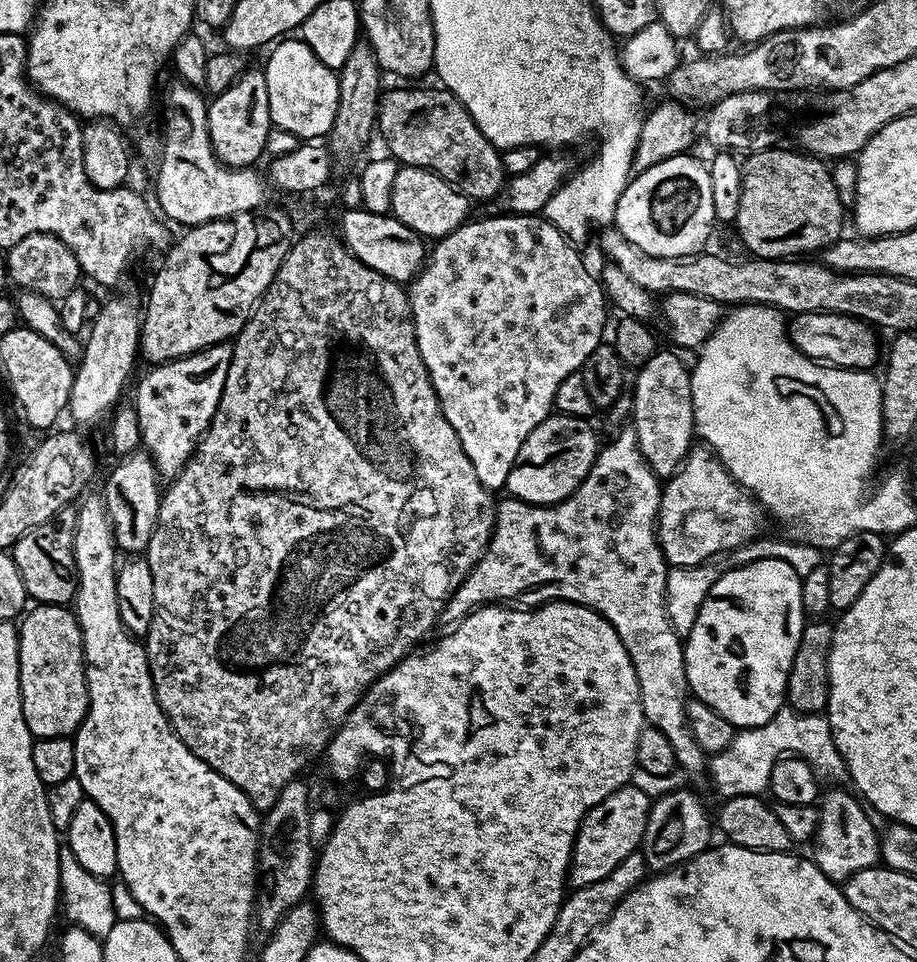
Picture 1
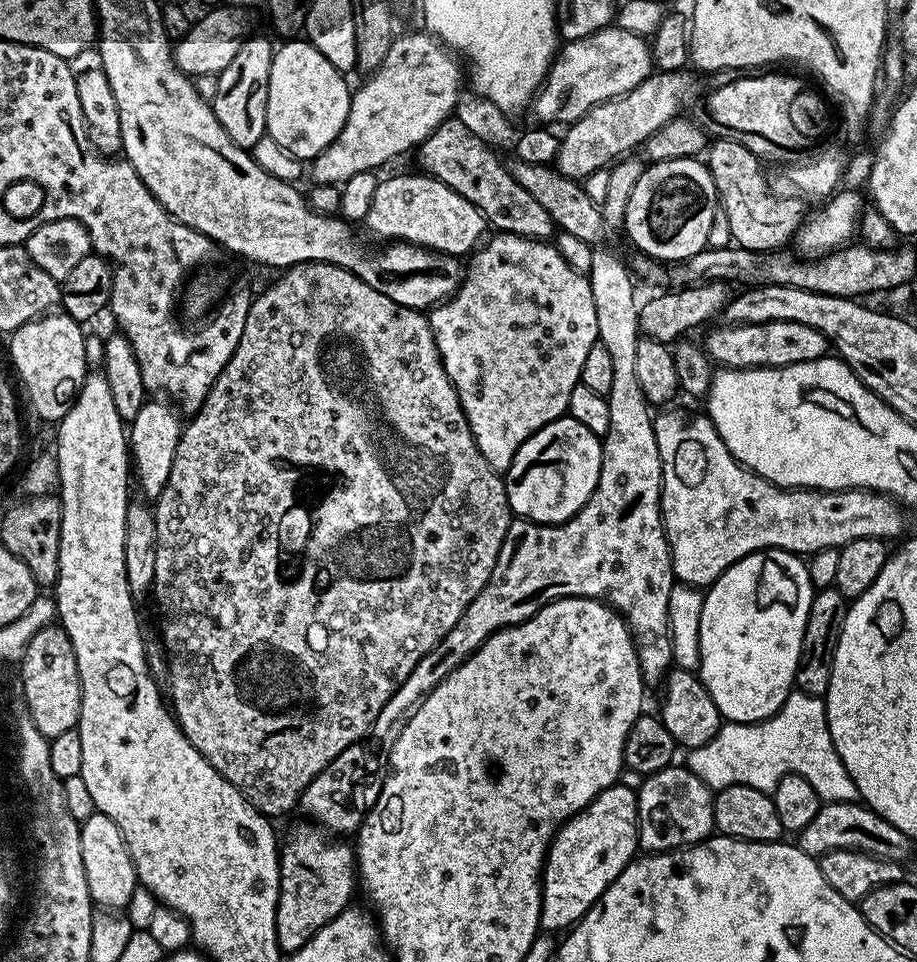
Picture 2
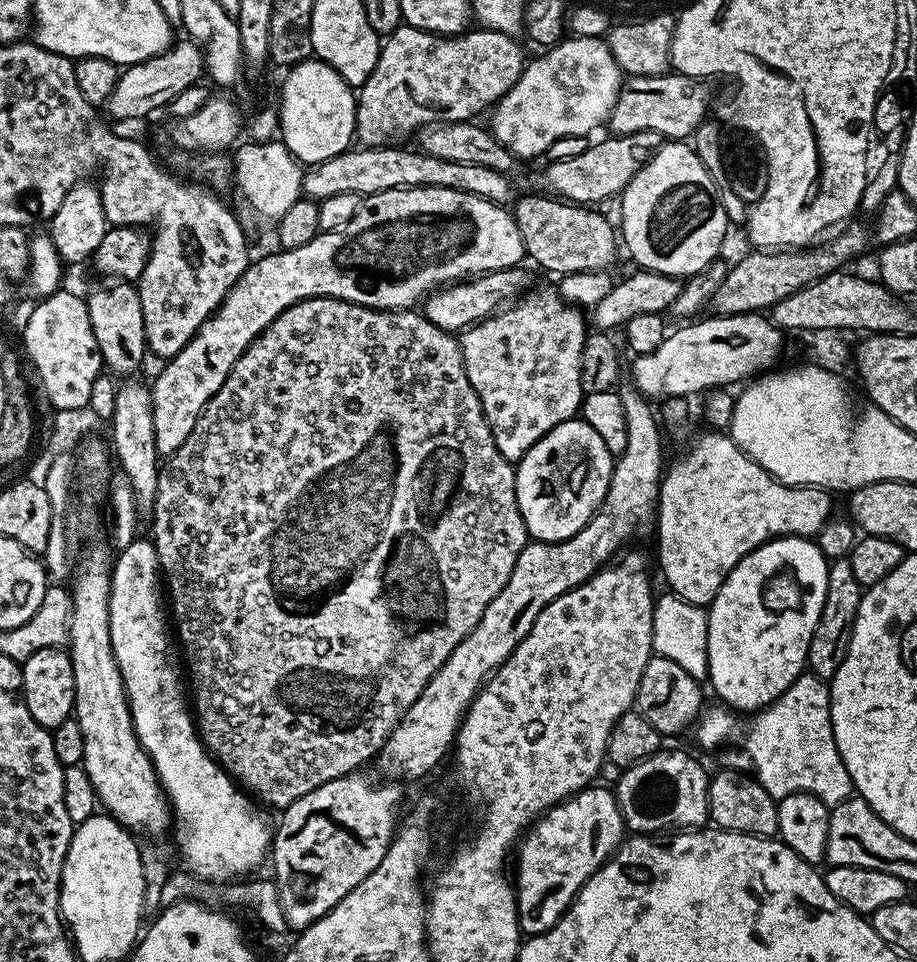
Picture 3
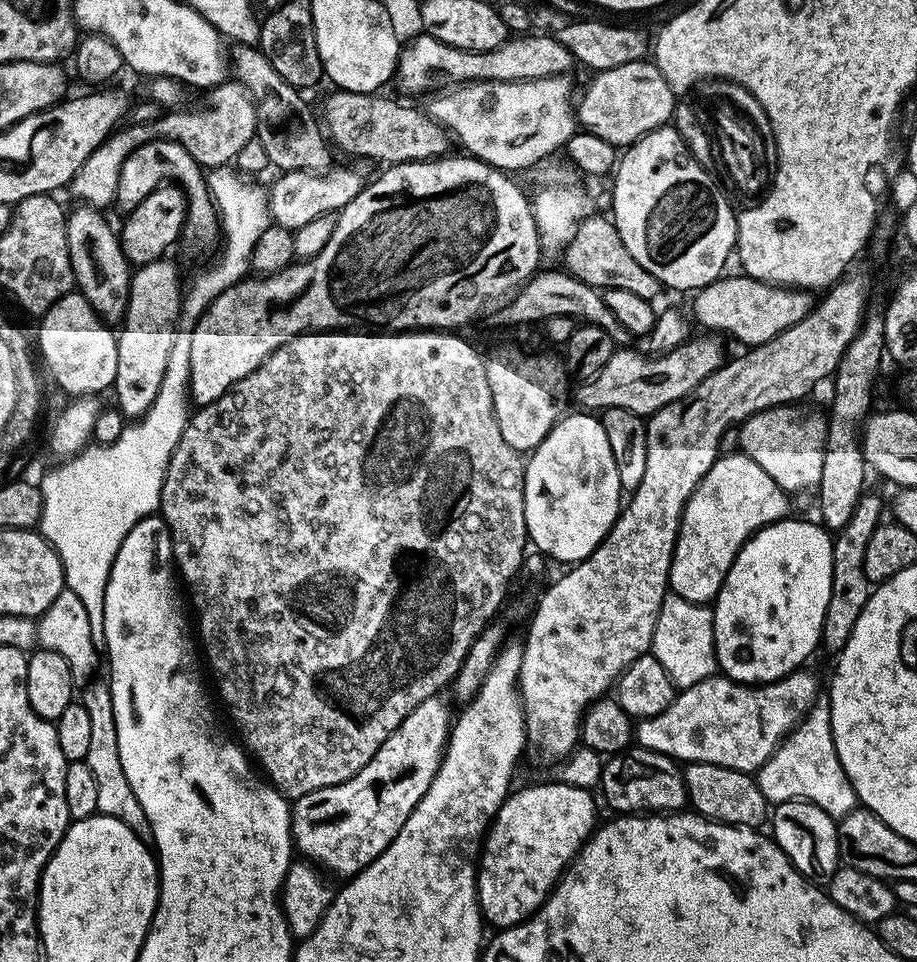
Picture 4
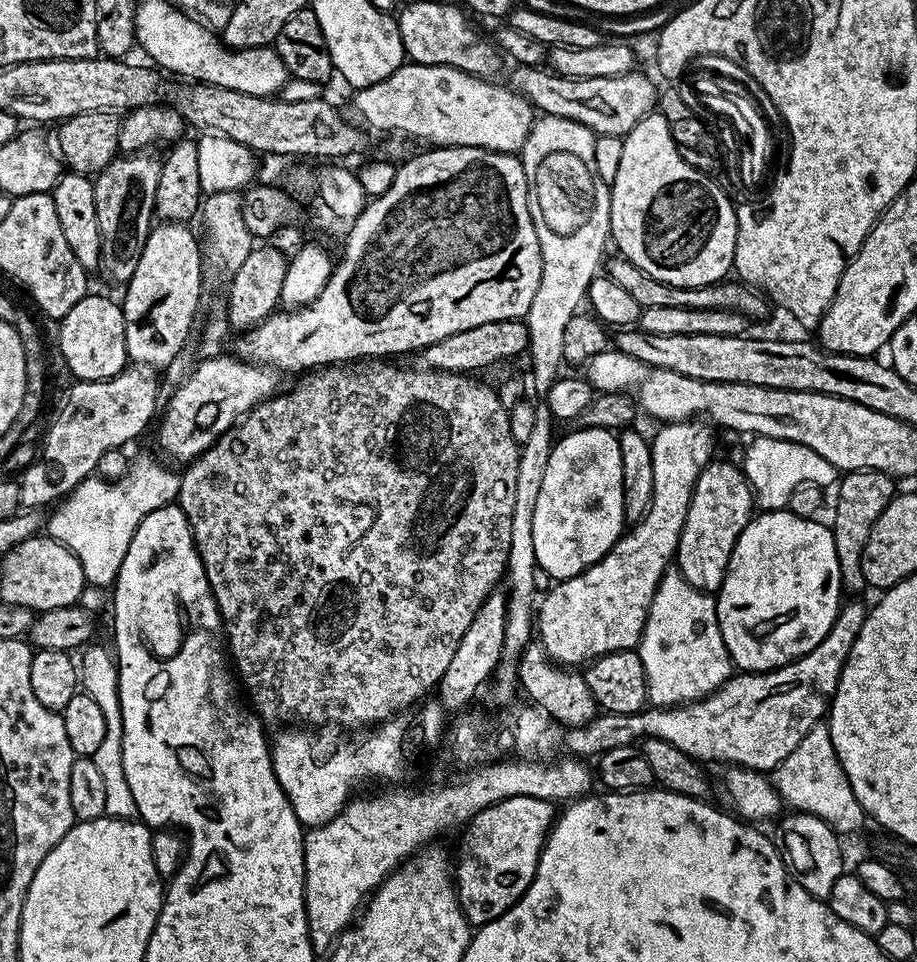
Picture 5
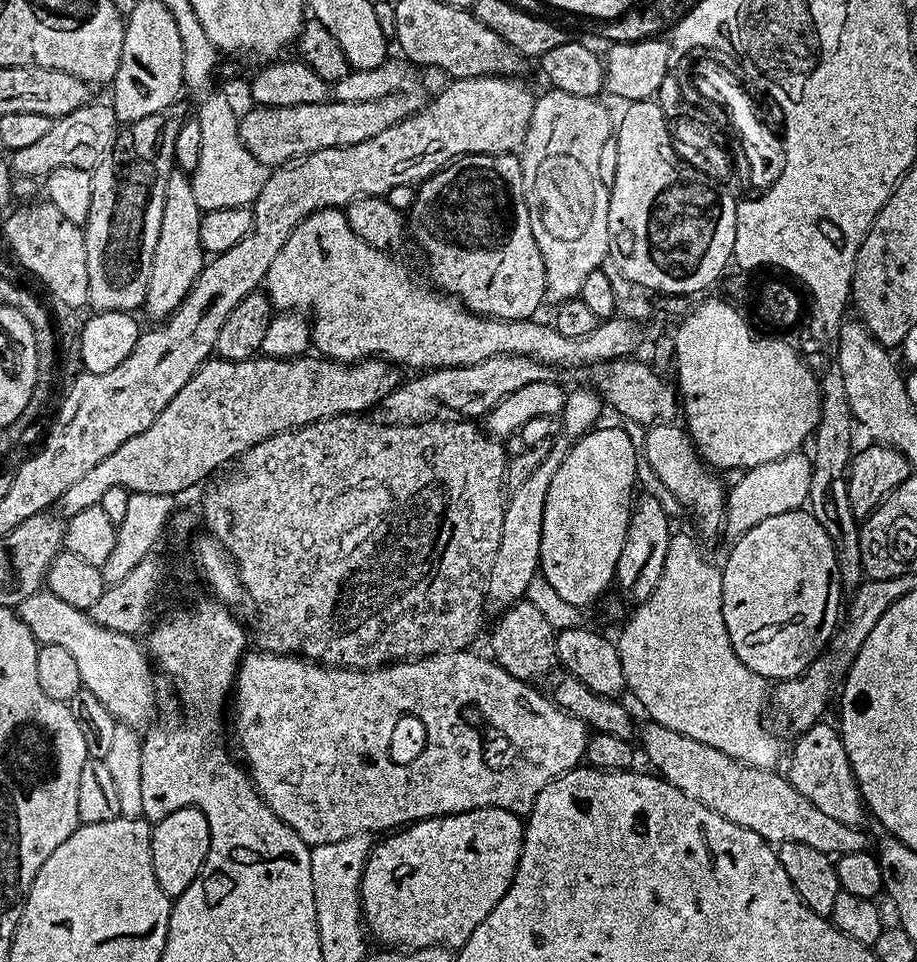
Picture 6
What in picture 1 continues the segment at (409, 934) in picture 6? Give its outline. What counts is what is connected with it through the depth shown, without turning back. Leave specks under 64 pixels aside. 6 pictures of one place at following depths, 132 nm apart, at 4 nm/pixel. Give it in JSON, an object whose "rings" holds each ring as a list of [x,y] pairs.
{"rings":[[[629,782],[624,787],[614,790],[614,794],[598,802],[598,806],[594,806],[584,815],[580,828],[576,831],[576,842],[572,845],[572,862],[568,866],[568,880],[572,888],[590,886],[590,882],[598,882],[606,878],[606,874],[610,874],[610,870],[614,870],[614,866],[618,866],[618,862],[626,858],[626,854],[637,851],[643,845],[652,800],[642,789],[635,788],[634,785],[635,783]]]}

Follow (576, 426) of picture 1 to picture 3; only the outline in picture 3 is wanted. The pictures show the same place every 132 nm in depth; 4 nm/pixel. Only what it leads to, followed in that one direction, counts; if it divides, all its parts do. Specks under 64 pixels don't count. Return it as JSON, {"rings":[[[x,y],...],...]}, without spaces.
{"rings":[[[583,418],[551,428],[515,465],[518,510],[529,537],[554,544],[578,534],[590,522],[610,486],[613,463],[610,450]]]}

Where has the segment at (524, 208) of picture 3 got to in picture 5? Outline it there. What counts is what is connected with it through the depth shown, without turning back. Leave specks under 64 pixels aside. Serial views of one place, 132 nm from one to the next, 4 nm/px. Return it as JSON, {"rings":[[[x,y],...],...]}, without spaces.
{"rings":[[[616,256],[615,259],[609,264],[607,263],[606,272],[618,286],[625,287],[630,294],[637,299],[641,308],[649,308],[650,306],[678,306],[679,308],[686,309],[708,309],[720,308],[733,312],[740,312],[744,315],[745,319],[755,322],[760,322],[768,319],[773,310],[771,303],[757,291],[750,289],[741,281],[723,280],[715,285],[708,285],[702,288],[682,288],[674,287],[660,280],[645,275],[640,268],[634,266],[631,260],[624,257]]]}

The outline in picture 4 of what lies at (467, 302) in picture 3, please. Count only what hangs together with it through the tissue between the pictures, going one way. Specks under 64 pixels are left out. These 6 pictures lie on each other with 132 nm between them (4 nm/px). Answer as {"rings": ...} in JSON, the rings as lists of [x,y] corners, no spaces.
{"rings":[[[540,270],[533,274],[515,295],[505,299],[499,305],[501,308],[492,316],[494,323],[536,324],[536,326],[540,326],[543,325],[544,321],[555,316],[569,316],[577,322],[604,328],[606,334],[610,334],[610,338],[618,346],[629,343],[630,337],[626,326],[622,326],[622,322],[618,322],[618,318],[614,318],[610,306],[606,306],[601,289],[587,285],[586,282],[572,276],[567,270],[560,270],[560,272],[544,271]]]}

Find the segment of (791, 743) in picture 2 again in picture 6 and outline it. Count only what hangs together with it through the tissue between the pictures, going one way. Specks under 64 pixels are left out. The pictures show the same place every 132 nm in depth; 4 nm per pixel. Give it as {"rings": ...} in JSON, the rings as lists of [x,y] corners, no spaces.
{"rings":[[[817,722],[795,737],[797,739],[796,745],[792,748],[792,761],[788,764],[786,775],[794,786],[794,790],[798,790],[798,794],[810,798],[810,802],[814,802],[814,806],[818,806],[818,810],[824,811],[826,815],[834,818],[837,822],[859,825],[860,819],[866,816],[866,805],[860,795],[856,776],[852,773],[850,758],[846,754],[846,746],[842,742],[837,725],[824,723]]]}

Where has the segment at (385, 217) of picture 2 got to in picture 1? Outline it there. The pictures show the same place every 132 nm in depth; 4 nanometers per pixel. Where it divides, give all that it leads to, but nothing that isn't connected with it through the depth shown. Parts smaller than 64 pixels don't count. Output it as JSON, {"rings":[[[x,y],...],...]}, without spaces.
{"rings":[[[397,167],[391,215],[420,233],[421,237],[439,238],[450,234],[469,219],[468,207],[470,207],[468,197],[446,183],[438,174],[425,168]]]}

